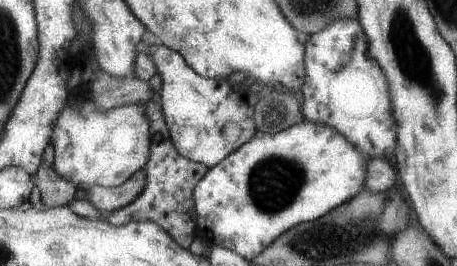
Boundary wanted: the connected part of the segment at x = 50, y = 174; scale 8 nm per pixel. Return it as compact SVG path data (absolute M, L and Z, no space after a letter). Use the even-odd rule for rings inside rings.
M41 164L35 176L37 176L37 186L45 208L68 205L75 198L76 186L60 178L53 166Z

